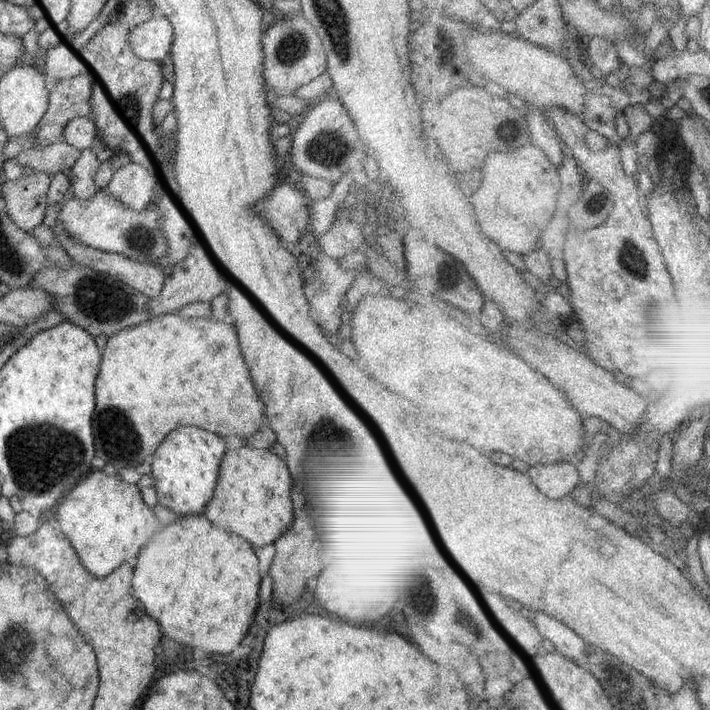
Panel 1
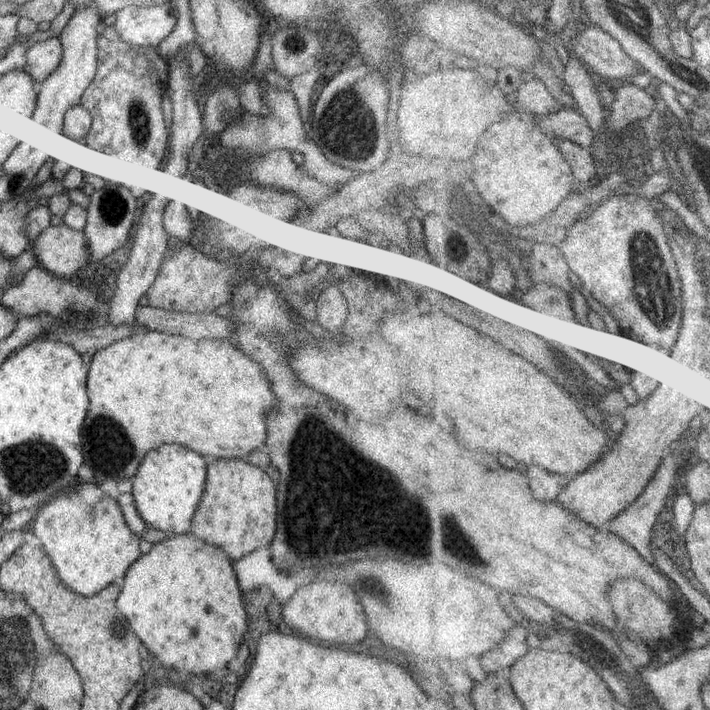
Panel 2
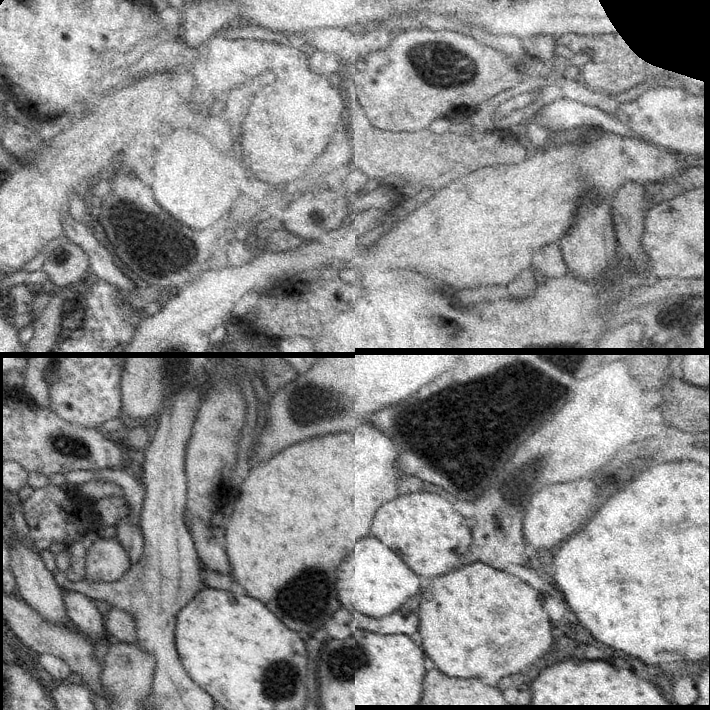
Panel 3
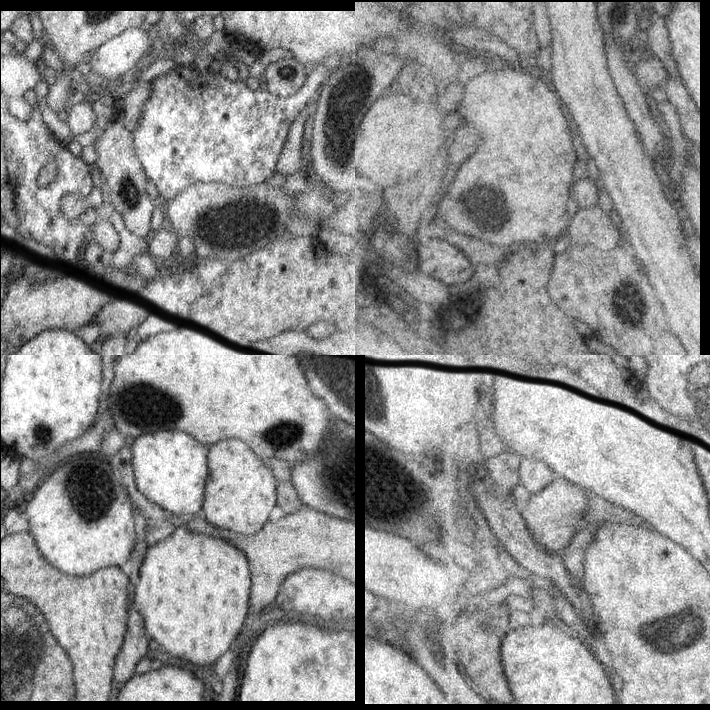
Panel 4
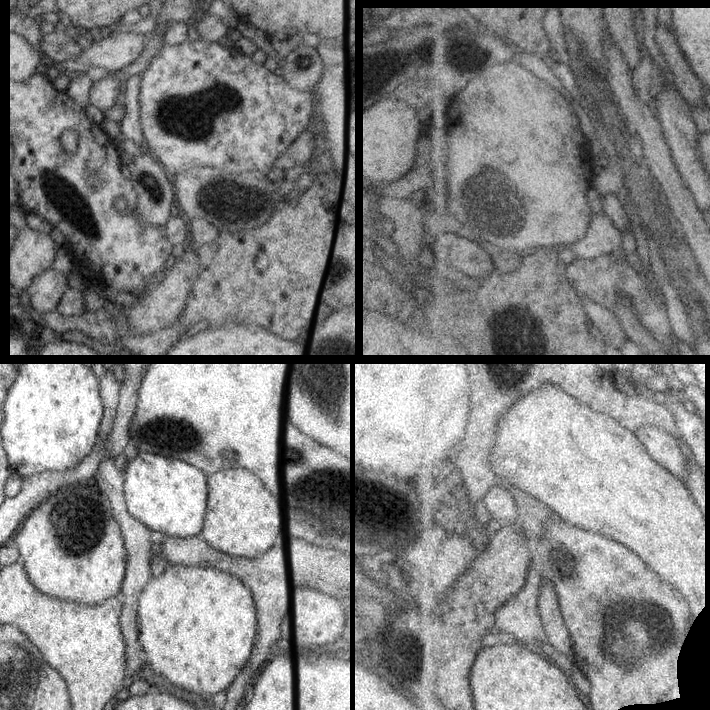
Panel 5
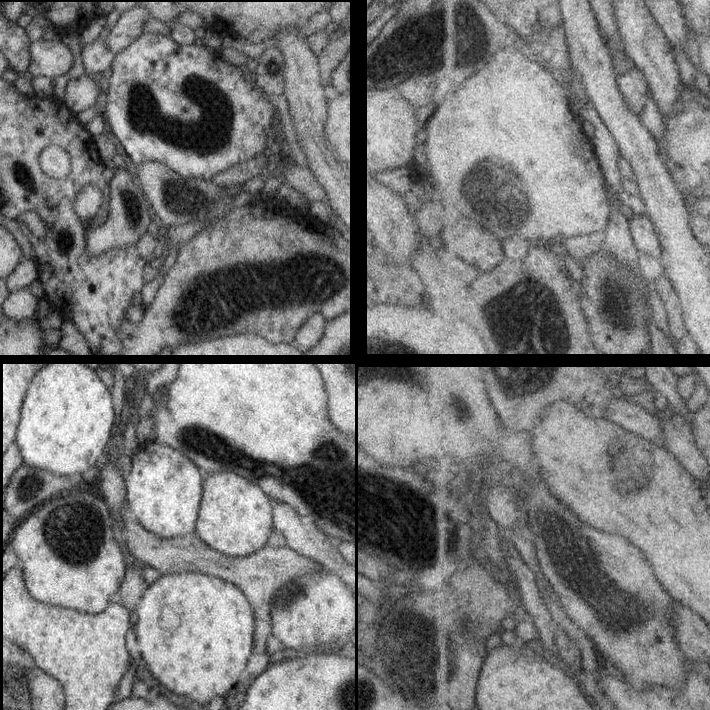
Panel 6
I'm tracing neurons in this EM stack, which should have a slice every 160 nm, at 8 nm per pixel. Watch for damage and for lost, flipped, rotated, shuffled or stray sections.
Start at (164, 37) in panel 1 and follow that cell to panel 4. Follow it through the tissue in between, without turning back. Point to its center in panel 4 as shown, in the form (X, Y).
(113, 58)

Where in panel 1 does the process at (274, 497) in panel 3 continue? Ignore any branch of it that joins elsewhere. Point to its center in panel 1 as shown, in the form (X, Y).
(167, 373)

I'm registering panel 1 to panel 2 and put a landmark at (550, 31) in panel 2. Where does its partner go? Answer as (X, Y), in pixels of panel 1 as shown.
(543, 43)

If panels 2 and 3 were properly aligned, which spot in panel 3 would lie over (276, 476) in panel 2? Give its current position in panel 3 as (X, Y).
(416, 478)

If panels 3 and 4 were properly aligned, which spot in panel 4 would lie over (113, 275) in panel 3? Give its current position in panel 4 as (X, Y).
(296, 124)

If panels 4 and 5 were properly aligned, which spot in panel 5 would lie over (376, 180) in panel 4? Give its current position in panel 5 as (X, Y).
(389, 176)

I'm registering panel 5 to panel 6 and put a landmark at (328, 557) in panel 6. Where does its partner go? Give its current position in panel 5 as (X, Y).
(306, 557)

